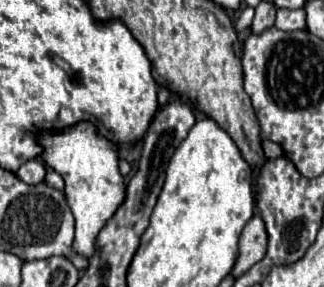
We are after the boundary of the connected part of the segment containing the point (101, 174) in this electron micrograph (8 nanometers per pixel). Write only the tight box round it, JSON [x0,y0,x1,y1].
[39,122,127,258]

